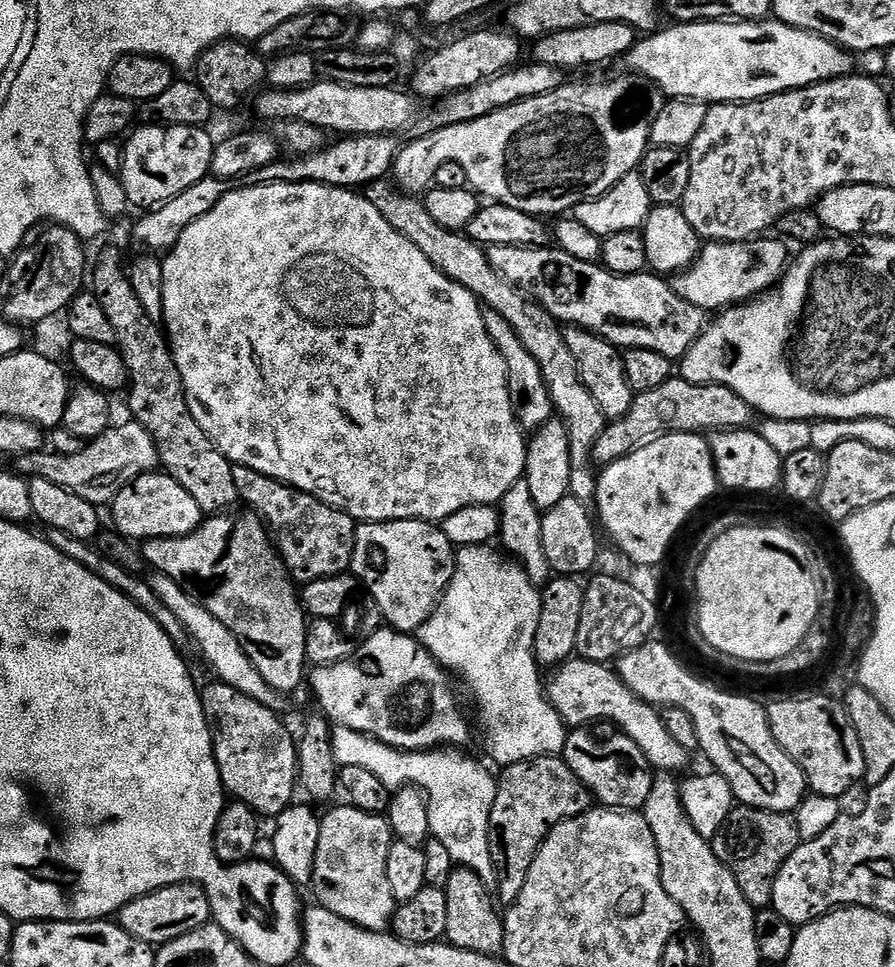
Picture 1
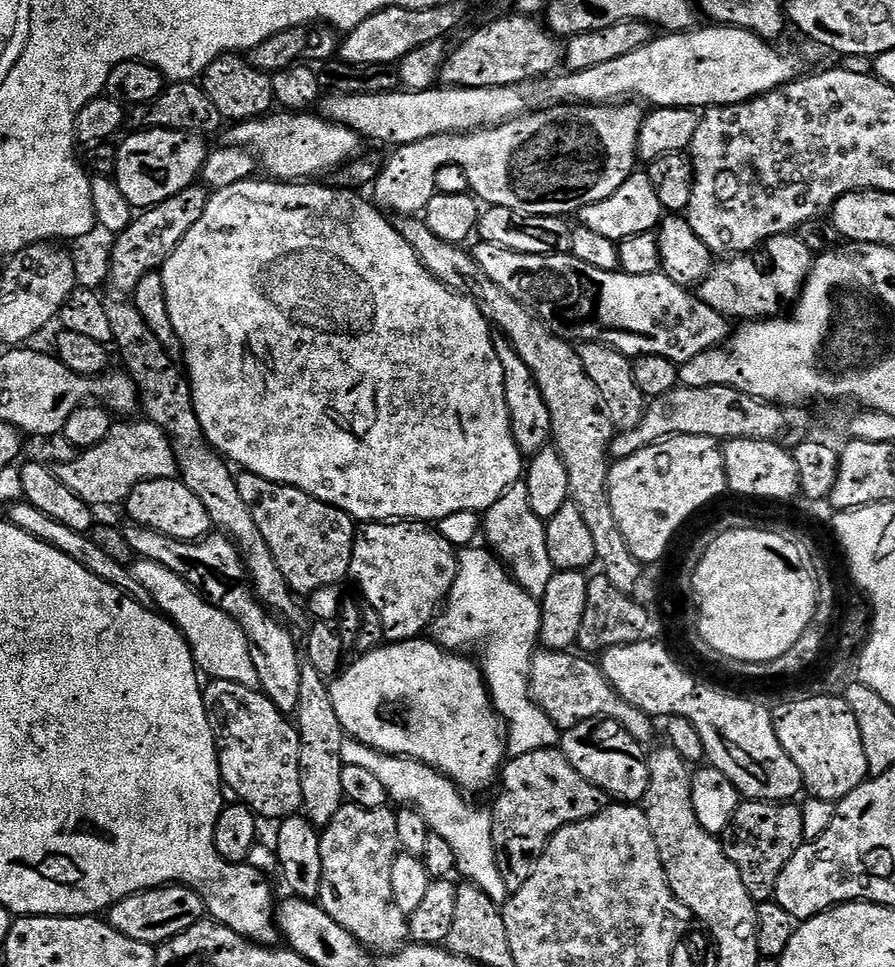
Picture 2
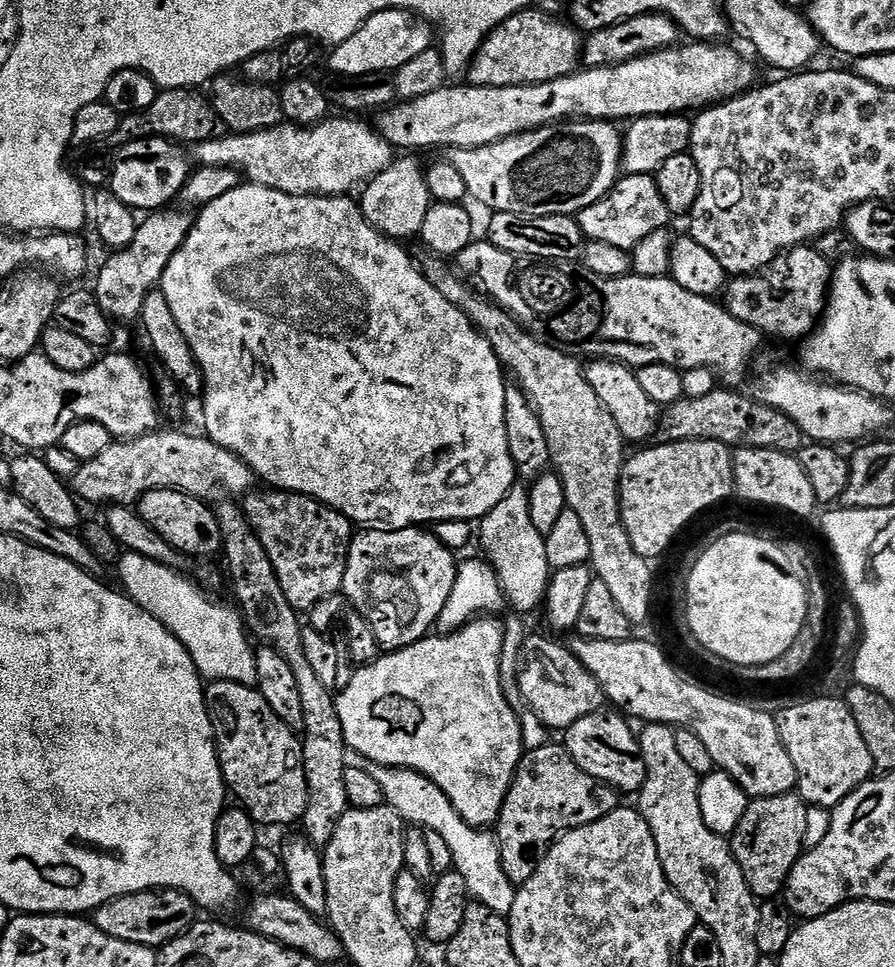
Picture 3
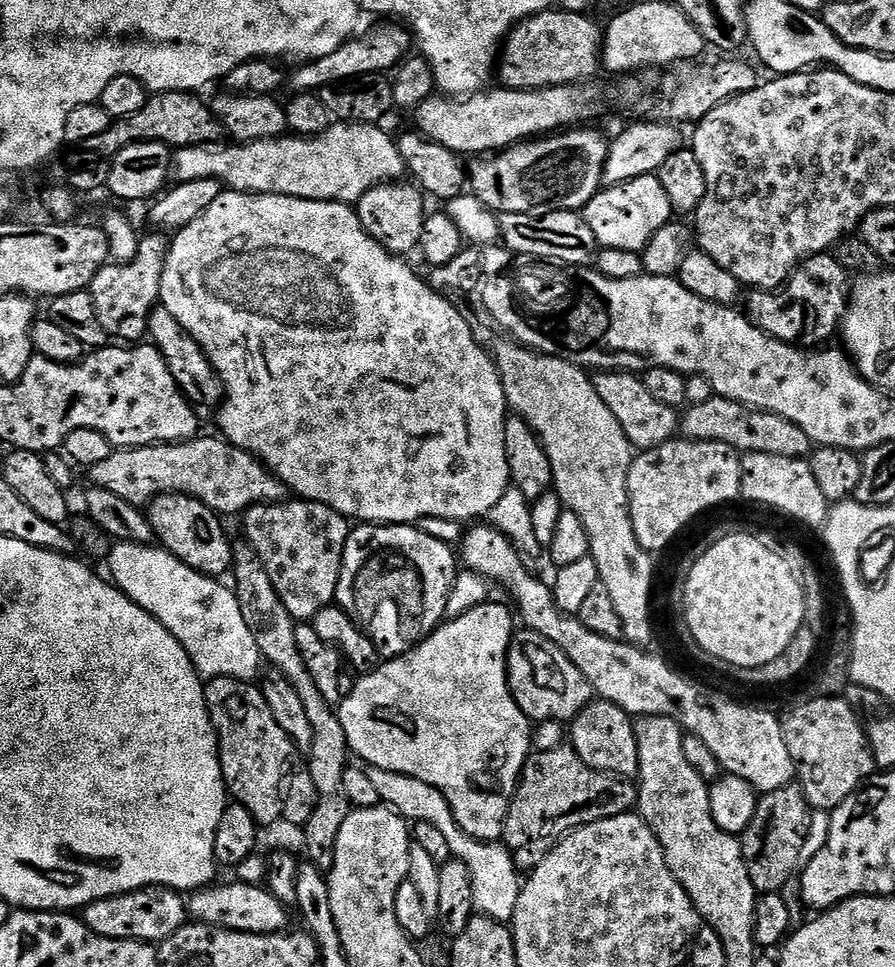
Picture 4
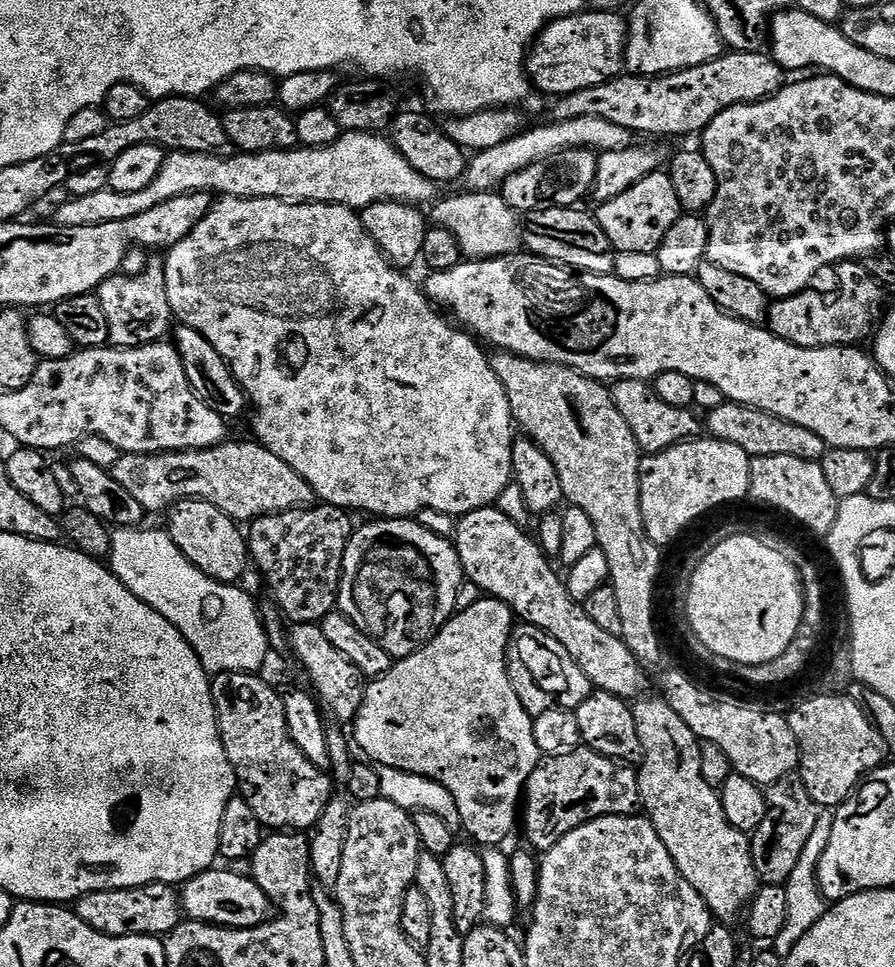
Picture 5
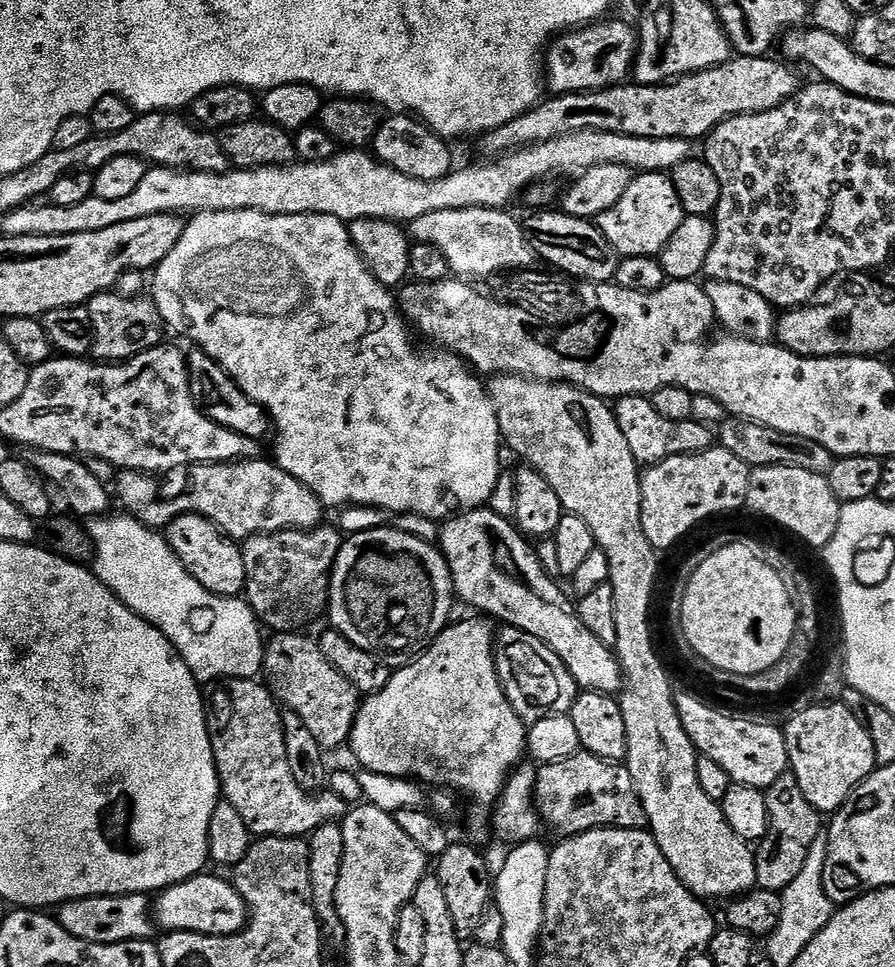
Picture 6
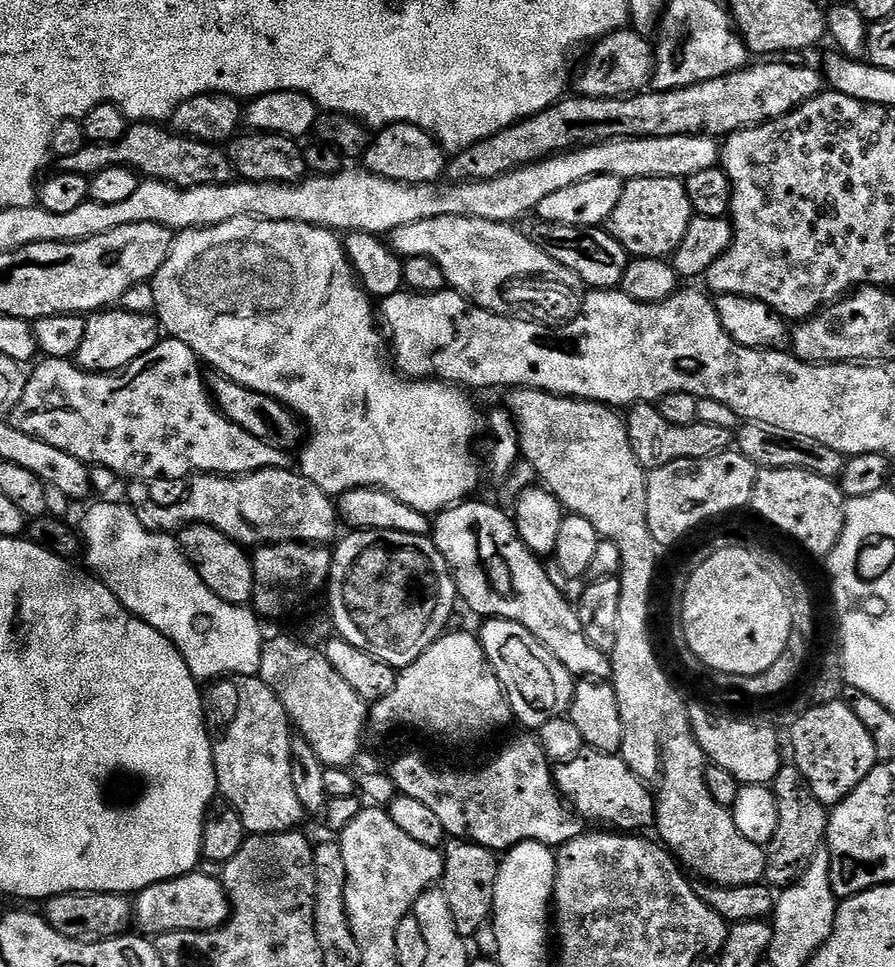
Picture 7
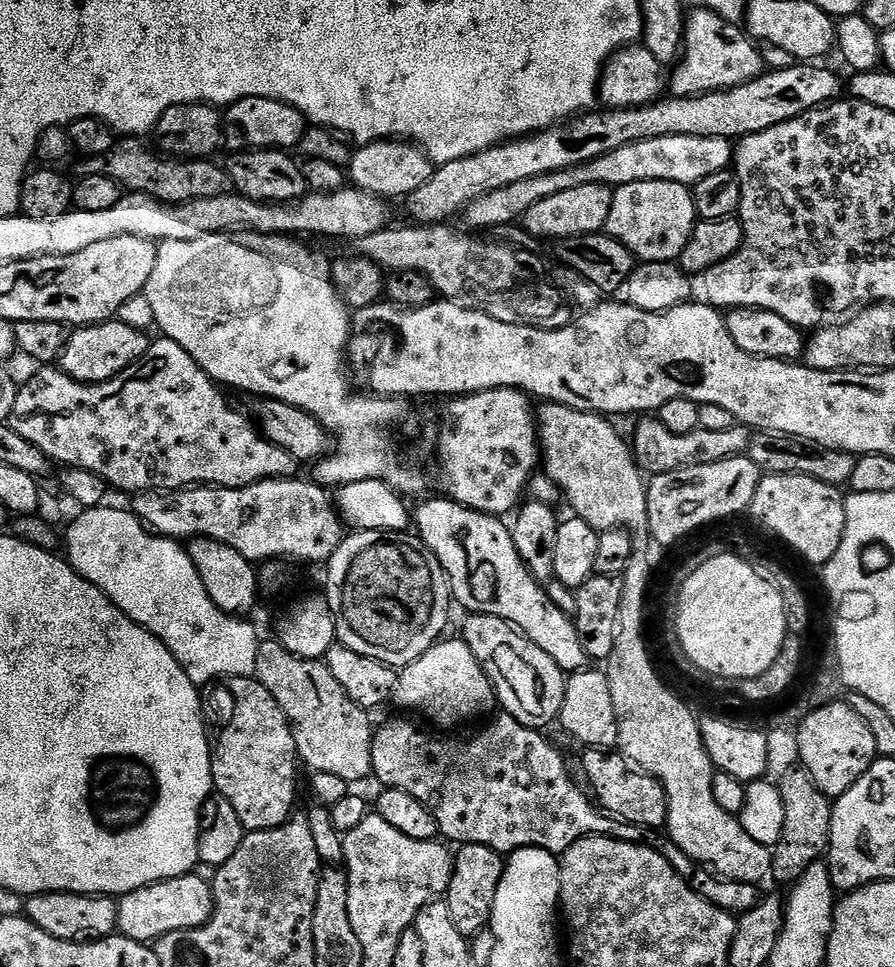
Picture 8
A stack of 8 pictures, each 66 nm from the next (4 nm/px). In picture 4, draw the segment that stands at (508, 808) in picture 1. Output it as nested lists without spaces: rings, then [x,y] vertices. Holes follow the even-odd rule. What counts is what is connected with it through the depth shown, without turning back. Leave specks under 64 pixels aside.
[[[565,746],[565,748],[548,748],[545,752],[536,750],[528,757],[520,772],[520,782],[516,786],[516,793],[512,796],[510,810],[506,814],[502,843],[511,854],[517,869],[531,870],[537,868],[546,858],[546,854],[550,854],[550,850],[568,833],[583,828],[585,824],[626,814],[633,811],[637,804],[638,788],[631,779],[617,778],[608,772],[597,772],[595,768],[582,762],[575,748]]]

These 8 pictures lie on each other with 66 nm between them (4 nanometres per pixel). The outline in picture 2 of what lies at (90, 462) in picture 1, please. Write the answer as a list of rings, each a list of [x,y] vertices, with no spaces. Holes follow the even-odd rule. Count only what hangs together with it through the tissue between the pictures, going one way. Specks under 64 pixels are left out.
[[[137,419],[137,424],[132,422],[113,423],[110,434],[98,446],[85,448],[74,462],[59,465],[58,475],[60,480],[78,498],[88,504],[123,505],[128,495],[142,482],[151,480],[170,480],[177,475],[176,452],[172,442],[162,429],[154,426],[149,420]]]

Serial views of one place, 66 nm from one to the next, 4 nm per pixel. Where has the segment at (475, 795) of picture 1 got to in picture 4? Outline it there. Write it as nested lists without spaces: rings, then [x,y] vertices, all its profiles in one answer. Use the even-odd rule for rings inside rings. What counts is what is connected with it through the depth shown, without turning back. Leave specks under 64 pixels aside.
[[[371,766],[365,767],[364,773],[366,778],[370,778],[370,782],[374,782],[381,801],[387,807],[399,812],[409,822],[438,826],[438,830],[442,830],[446,842],[450,842],[453,857],[462,861],[472,875],[473,909],[482,916],[489,916],[501,922],[511,921],[514,910],[518,906],[522,876],[503,843],[475,840],[466,835],[458,826],[447,798],[434,786],[430,786],[418,778],[410,778],[406,774]]]

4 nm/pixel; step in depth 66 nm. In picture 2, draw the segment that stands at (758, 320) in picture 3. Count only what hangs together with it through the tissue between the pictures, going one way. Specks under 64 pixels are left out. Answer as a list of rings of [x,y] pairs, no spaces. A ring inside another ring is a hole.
[[[799,238],[792,240],[772,240],[764,248],[764,256],[768,260],[755,260],[752,256],[732,256],[729,260],[713,263],[708,271],[708,277],[698,285],[698,298],[710,306],[710,310],[718,310],[718,314],[728,317],[732,322],[747,322],[749,320],[766,320],[781,315],[780,308],[787,309],[795,305],[800,298],[800,292],[808,280],[812,269],[814,253],[802,246]]]

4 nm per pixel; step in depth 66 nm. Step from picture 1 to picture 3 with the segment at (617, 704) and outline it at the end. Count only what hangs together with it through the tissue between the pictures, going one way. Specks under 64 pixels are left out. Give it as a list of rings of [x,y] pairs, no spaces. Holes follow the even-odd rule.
[[[529,635],[522,649],[522,663],[518,668],[518,692],[524,695],[527,707],[550,730],[566,730],[578,718],[601,711],[606,697],[600,683],[578,662],[578,658],[567,647],[555,644],[544,636]]]

